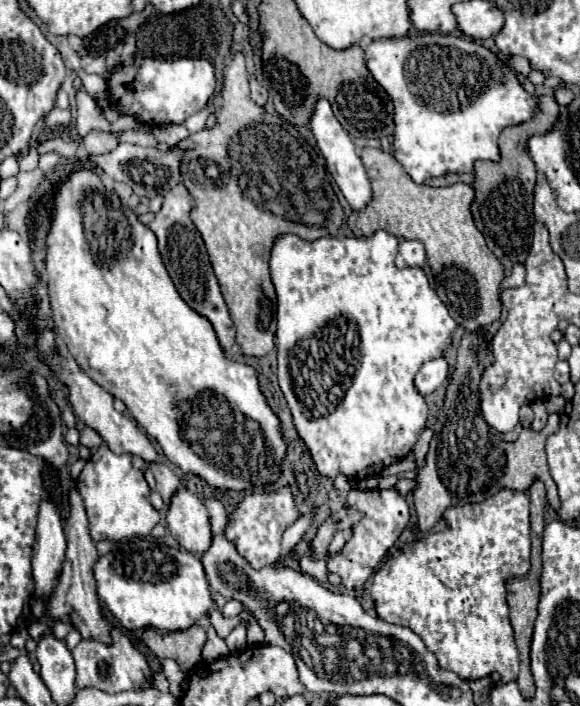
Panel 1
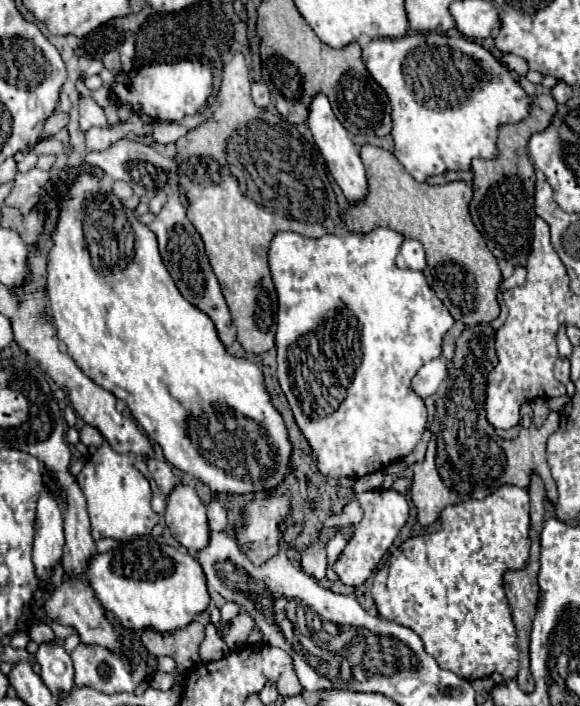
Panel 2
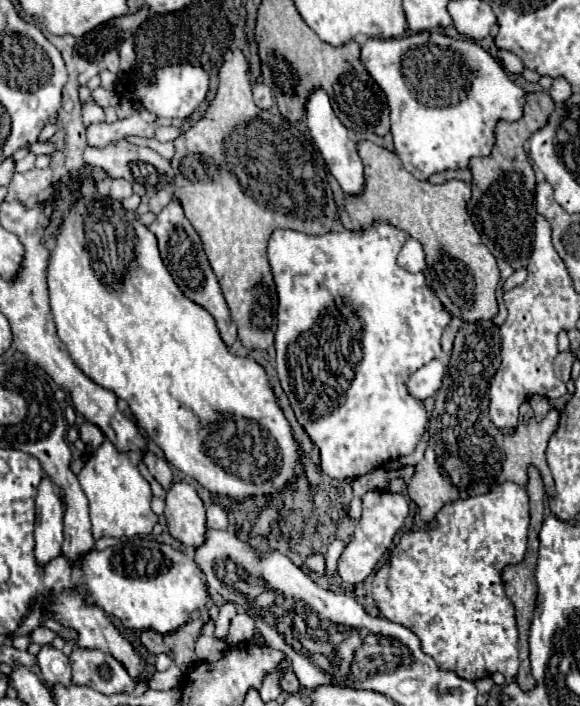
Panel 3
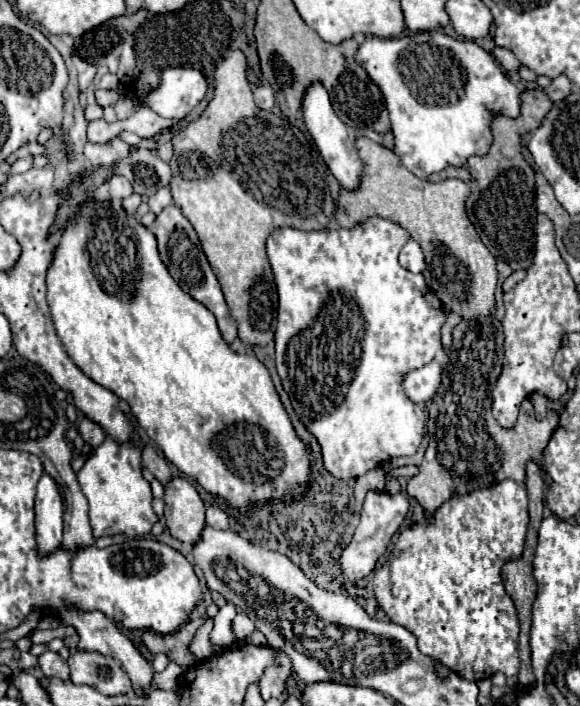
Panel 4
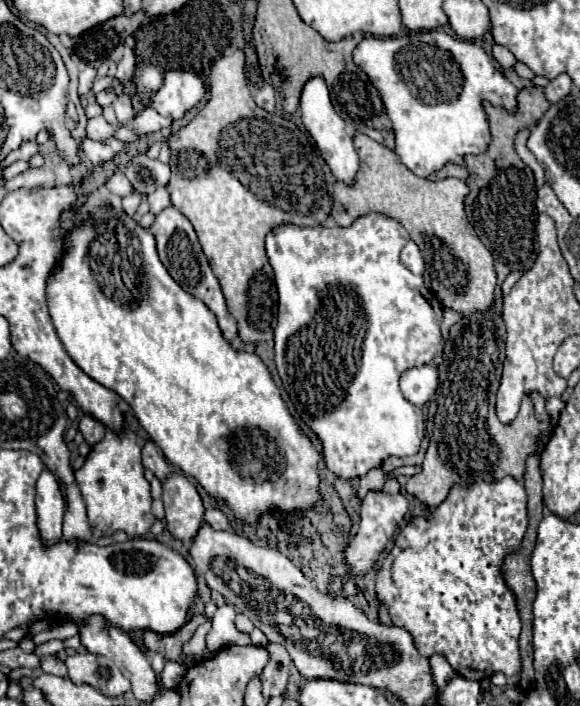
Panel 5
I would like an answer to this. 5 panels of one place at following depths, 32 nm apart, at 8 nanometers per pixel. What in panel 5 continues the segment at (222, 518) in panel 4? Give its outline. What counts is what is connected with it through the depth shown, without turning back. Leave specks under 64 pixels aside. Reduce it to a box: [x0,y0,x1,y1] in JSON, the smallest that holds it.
[206,508,228,530]

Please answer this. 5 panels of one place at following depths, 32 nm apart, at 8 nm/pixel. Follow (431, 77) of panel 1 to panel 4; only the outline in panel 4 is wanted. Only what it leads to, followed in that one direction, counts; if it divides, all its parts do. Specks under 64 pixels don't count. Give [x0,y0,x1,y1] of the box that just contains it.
[356,30,520,178]

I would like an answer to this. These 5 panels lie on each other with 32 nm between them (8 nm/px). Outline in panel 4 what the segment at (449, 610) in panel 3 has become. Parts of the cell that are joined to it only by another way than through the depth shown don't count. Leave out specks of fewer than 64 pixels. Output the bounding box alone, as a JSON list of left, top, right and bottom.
[374,480,528,680]

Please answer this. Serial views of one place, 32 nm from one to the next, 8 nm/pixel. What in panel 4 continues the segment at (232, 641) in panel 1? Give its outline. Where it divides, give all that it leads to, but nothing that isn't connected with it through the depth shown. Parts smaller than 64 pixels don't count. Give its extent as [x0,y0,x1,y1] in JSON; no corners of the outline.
[234,612,256,640]

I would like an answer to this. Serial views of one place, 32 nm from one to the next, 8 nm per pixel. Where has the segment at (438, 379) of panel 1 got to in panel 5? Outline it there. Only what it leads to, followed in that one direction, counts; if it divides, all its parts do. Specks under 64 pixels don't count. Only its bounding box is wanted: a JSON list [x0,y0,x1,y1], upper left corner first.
[400,364,438,406]

